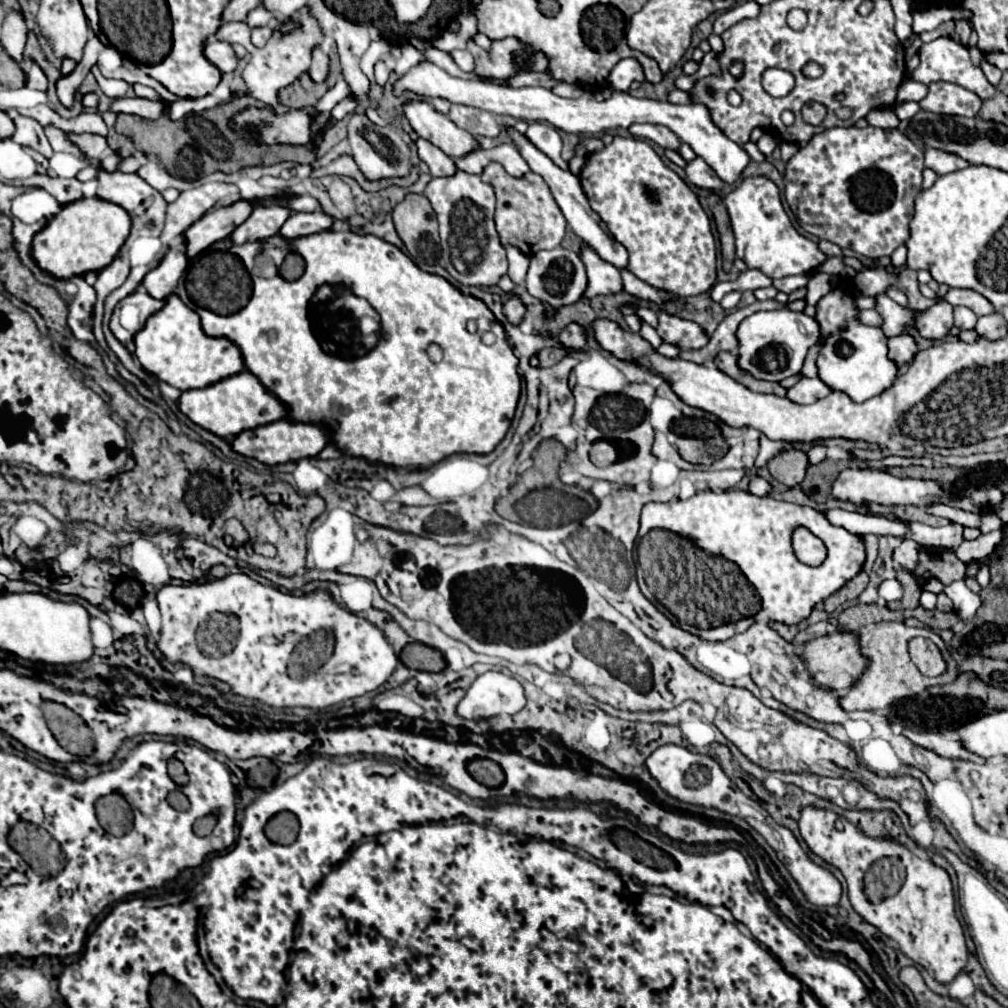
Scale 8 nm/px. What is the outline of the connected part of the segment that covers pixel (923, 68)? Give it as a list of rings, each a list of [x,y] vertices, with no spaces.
[[[943,36],[943,38],[935,38],[929,44],[923,44],[921,50],[919,50],[919,56],[921,56],[921,64],[913,72],[913,80],[923,82],[923,84],[931,84],[931,82],[939,82],[939,80],[953,82],[953,84],[959,84],[959,86],[975,92],[981,100],[987,100],[987,98],[995,96],[995,86],[989,84],[989,80],[985,78],[985,74],[981,72],[981,68],[977,68],[977,66],[971,64],[967,46],[957,44],[953,38]]]

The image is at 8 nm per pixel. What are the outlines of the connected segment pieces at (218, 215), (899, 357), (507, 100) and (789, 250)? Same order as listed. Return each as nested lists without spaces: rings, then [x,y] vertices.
[[[237,200],[233,204],[219,204],[205,212],[193,226],[185,230],[185,244],[189,258],[195,258],[207,250],[213,242],[227,238],[245,218],[253,212],[253,204],[247,200]]]
[[[907,332],[889,340],[889,358],[893,358],[893,362],[897,362],[899,370],[905,368],[913,360],[915,352],[917,352],[915,340]]]
[[[419,62],[407,74],[397,78],[393,82],[393,94],[401,96],[403,92],[413,92],[427,98],[445,98],[453,104],[481,108],[491,114],[507,114],[527,122],[549,122],[555,128],[561,128],[573,134],[597,134],[609,128],[629,128],[633,122],[663,124],[671,128],[685,144],[689,144],[693,152],[701,156],[725,184],[737,182],[737,178],[741,176],[741,172],[751,160],[741,146],[737,146],[735,142],[729,142],[729,138],[725,138],[725,134],[721,134],[721,130],[713,126],[707,106],[697,106],[697,104],[677,106],[671,102],[633,98],[627,92],[619,92],[619,90],[613,90],[611,98],[603,102],[597,102],[591,92],[583,92],[581,98],[569,100],[553,94],[547,88],[507,88],[497,84],[485,84],[479,80],[461,80],[461,78],[449,76],[443,68],[435,66],[433,62]]]
[[[763,176],[745,178],[739,188],[725,196],[723,203],[735,232],[737,258],[741,258],[749,268],[757,268],[769,278],[785,278],[793,274],[807,274],[827,260],[815,242],[793,228],[787,212],[783,210],[779,188],[771,180]]]

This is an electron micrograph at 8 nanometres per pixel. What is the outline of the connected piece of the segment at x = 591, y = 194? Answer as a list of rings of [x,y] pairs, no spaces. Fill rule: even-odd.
[[[615,136],[601,152],[589,154],[579,180],[591,208],[627,248],[629,272],[681,298],[711,290],[717,248],[709,218],[691,188],[663,164],[645,140]]]

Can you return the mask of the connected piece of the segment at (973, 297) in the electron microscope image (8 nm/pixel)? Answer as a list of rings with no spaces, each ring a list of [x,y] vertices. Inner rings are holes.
[[[951,288],[949,294],[945,296],[947,302],[951,302],[953,306],[967,306],[971,308],[973,312],[977,312],[977,316],[985,316],[985,314],[991,314],[991,304],[981,298],[981,294],[977,292],[971,292],[971,290],[957,290],[957,288]]]

